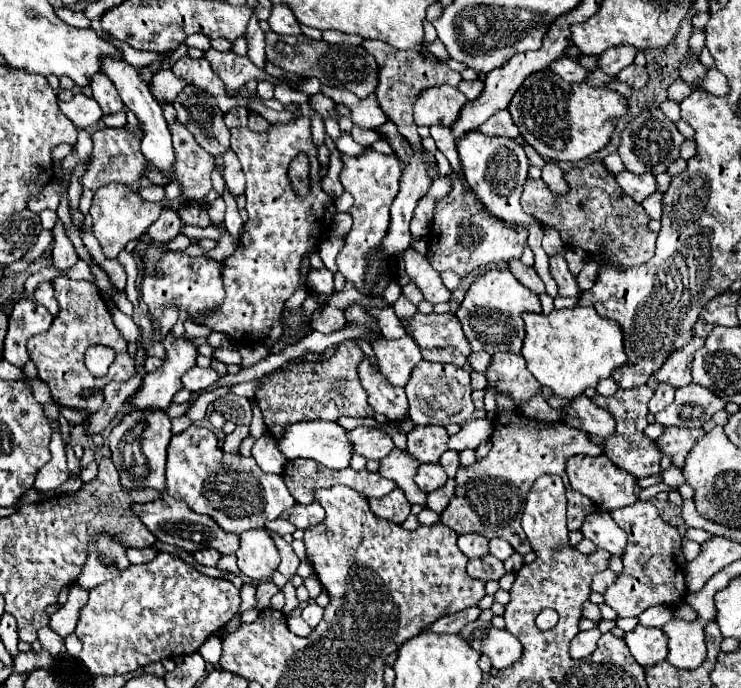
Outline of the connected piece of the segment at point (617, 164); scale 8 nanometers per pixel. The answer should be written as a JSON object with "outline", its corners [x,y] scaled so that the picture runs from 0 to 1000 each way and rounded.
{"outline":[[[833,222],[819,227],[814,233],[814,237],[818,246],[821,246],[821,249],[823,249],[825,251],[830,254],[843,247],[843,241],[839,237],[839,233],[837,231]]]}

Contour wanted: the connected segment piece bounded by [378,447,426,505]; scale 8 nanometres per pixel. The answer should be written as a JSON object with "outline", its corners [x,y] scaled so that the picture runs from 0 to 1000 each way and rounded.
{"outline":[[[532,650],[516,670],[510,688],[521,696],[529,696],[537,702],[537,708],[545,714],[553,731],[575,734],[575,717],[567,714],[559,702],[559,690],[564,682],[567,670],[559,661],[551,661],[551,656],[543,656]]]}

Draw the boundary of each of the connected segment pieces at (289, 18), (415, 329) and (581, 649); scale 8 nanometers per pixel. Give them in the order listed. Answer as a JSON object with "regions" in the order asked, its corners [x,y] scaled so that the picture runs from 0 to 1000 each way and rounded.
{"regions":[[[[370,7],[367,22],[362,25],[362,36],[370,48],[378,51],[405,51],[405,33],[399,33],[399,25],[389,7]]],[[[561,455],[556,464],[543,467],[543,475],[567,504],[615,504],[623,510],[626,519],[637,513],[634,499],[629,496],[615,458],[610,455]]],[[[802,911],[796,917],[783,917],[772,932],[769,932],[769,955],[772,958],[788,958],[794,952],[799,952],[799,946],[804,943],[804,935],[810,929],[810,914]]]]}

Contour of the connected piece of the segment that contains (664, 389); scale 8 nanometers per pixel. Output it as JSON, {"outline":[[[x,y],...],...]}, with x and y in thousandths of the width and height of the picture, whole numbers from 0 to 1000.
{"outline":[[[899,557],[888,560],[888,565],[883,568],[883,577],[880,577],[877,586],[874,586],[877,600],[888,600],[888,597],[893,597],[893,594],[901,592],[907,583],[910,583],[910,565],[901,563]]]}

